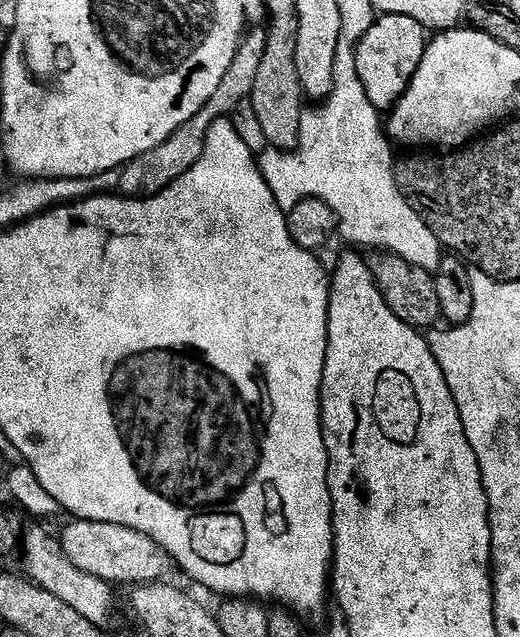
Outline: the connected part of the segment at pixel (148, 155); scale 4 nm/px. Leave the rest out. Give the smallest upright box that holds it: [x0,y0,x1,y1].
[118,25,268,198]

